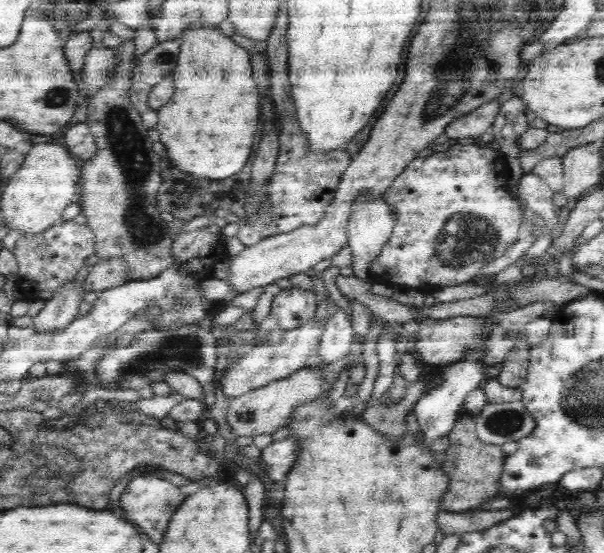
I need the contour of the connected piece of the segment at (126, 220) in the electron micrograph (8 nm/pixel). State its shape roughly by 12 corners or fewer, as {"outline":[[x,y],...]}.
{"outline":[[133,41],[85,102],[79,204],[130,281],[177,265],[161,158],[128,96]]}

